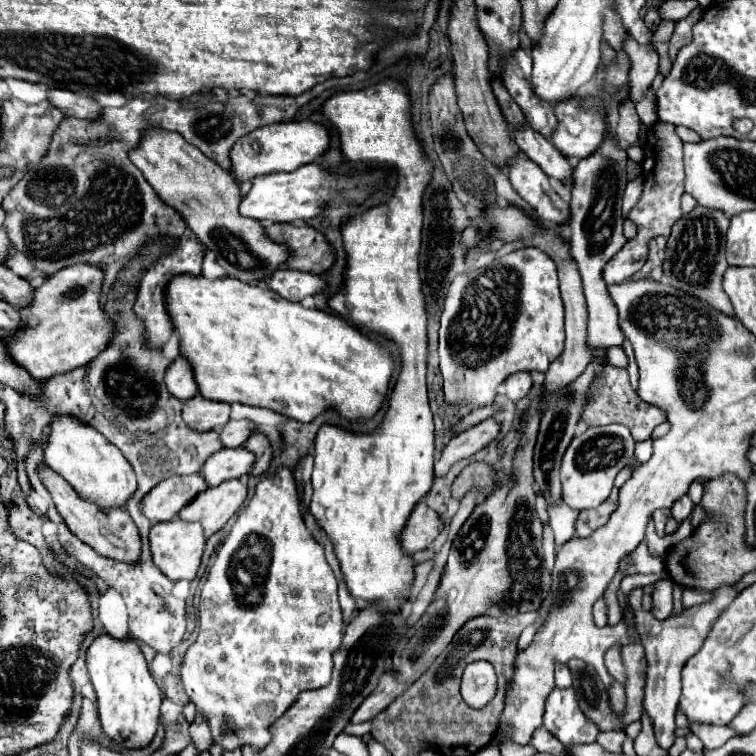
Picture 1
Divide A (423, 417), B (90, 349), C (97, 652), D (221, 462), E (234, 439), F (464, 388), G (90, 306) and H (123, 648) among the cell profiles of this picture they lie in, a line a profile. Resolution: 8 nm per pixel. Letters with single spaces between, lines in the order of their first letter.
A
B G
C H
D
E
F

